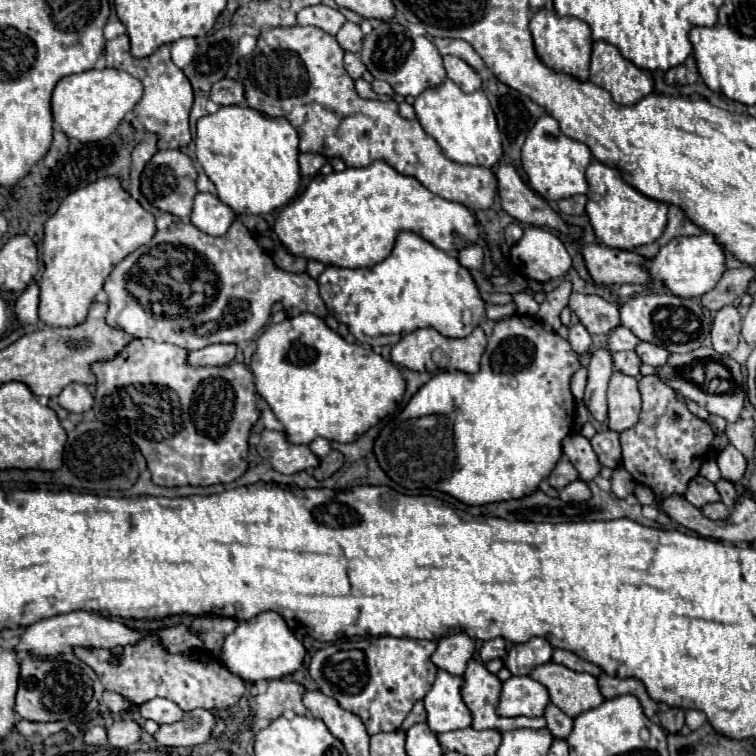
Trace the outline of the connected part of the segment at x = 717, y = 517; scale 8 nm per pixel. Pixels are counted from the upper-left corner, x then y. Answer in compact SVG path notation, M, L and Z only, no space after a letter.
M722 501L718 503L710 503L702 509L702 513L708 517L708 519L714 519L714 521L724 521L726 517L730 517L730 509L726 505L722 505Z

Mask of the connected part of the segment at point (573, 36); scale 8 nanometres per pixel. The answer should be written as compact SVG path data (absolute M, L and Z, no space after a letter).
M538 9L530 19L530 31L534 37L534 47L540 59L554 71L574 75L580 81L588 79L590 55L592 55L592 31L576 17L558 17L552 9Z

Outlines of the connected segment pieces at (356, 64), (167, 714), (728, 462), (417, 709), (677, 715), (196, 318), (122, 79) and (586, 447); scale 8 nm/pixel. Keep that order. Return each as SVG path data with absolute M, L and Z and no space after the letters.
M346 53L344 57L344 67L352 79L360 79L362 73L366 71L366 65L362 65L362 59L356 53Z
M160 697L152 699L152 701L144 703L144 705L140 705L138 711L140 711L140 715L144 719L152 719L152 721L156 721L160 725L174 723L174 721L180 721L184 717L184 711L174 701L160 699Z
M732 445L722 449L716 461L718 461L718 467L720 467L722 479L726 479L726 481L738 483L744 477L744 473L746 473L747 461L744 459L744 455Z
M418 701L418 703L414 703L414 707L412 707L412 711L408 713L406 721L402 723L402 731L406 731L408 727L412 727L414 723L422 723L422 721L426 721L426 709L424 709L422 701Z
M670 709L664 713L658 713L658 723L664 727L666 733L674 735L680 731L680 727L684 725L684 711L682 709Z
M236 217L234 223L230 225L228 233L224 237L210 237L206 233L202 233L198 227L194 227L192 223L177 223L177 219L174 219L174 222L167 228L156 231L154 239L136 249L134 253L130 253L124 261L120 261L114 271L110 273L110 277L106 279L104 283L104 291L108 293L108 315L106 315L106 323L110 327L116 327L116 329L122 329L134 337L148 337L148 339L154 339L154 341L166 341L166 343L176 343L188 351L196 351L196 349L202 349L206 345L212 345L212 343L242 343L242 341L250 341L254 339L262 327L270 321L270 309L274 303L282 303L284 305L284 311L288 315L298 315L298 313L314 313L318 317L324 317L328 311L326 311L326 305L322 303L320 295L318 295L318 283L316 279L312 279L308 273L290 273L290 271L284 271L280 267L274 265L274 259L258 245L256 237L252 235L250 229L246 229L246 225Z
M90 69L60 79L52 93L54 121L70 139L82 143L106 139L142 97L142 81L120 69Z
M572 433L562 441L562 453L578 469L582 481L592 481L602 469L598 455L594 453L594 449L590 445L590 439L586 439L580 433Z

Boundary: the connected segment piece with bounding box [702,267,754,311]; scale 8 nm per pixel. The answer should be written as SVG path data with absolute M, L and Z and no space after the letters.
M740 267L740 269L728 269L724 273L724 277L720 279L720 283L702 295L702 305L710 311L718 311L724 305L730 305L736 301L736 297L740 297L750 279L754 277L754 269L752 267Z

